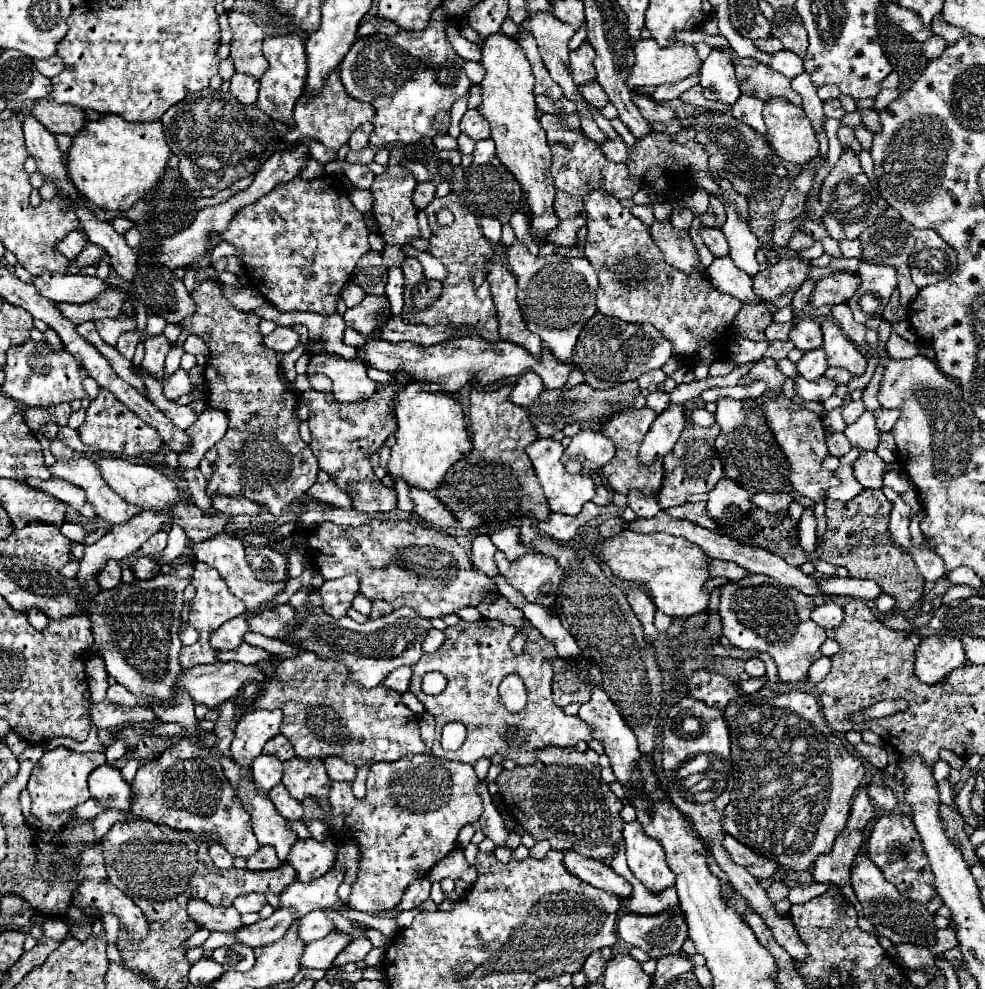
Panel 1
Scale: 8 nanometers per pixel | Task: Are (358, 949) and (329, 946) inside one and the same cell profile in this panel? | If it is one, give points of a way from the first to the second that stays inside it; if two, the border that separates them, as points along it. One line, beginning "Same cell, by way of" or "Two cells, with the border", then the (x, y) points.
Two cells, with the border (334, 966), (333, 962), (336, 960), (336, 957), (344, 950), (344, 947), (346, 947), (346, 945), (350, 944), (350, 941), (353, 941), (355, 939)

